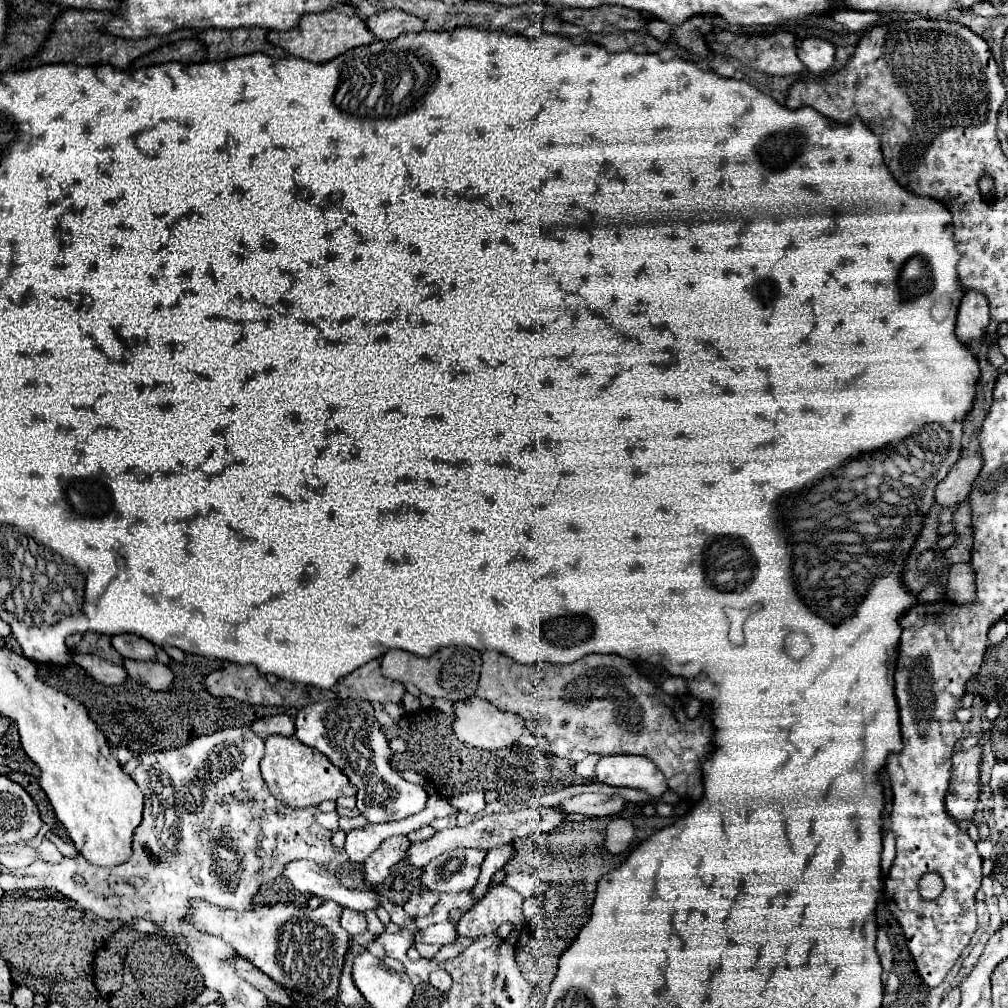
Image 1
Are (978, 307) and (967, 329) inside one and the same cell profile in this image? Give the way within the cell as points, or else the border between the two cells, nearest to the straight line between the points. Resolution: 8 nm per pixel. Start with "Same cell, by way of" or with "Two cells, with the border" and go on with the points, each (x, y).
Same cell, by way of (978, 321)

